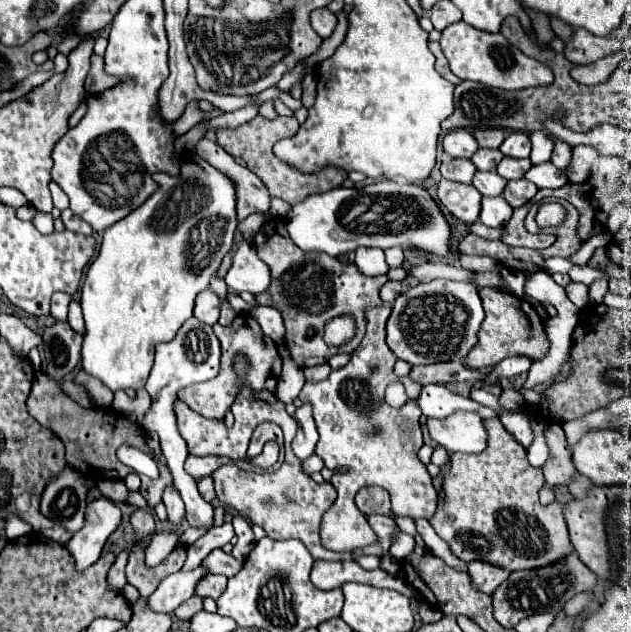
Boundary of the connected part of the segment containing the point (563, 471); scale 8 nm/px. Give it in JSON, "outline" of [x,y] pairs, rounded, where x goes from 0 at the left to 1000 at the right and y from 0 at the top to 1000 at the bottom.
{"outline":[[[872,669],[864,680],[864,698],[870,707],[870,726],[861,736],[861,752],[864,764],[870,771],[876,767],[899,767],[905,761],[905,752],[914,748],[908,742],[905,729],[905,714],[899,710],[899,695],[889,671]]]}

